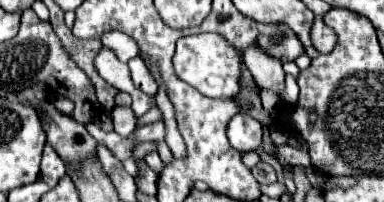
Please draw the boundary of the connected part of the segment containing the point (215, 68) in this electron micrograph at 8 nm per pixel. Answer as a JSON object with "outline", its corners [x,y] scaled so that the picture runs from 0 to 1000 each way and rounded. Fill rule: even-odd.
{"outline":[[[503,168],[461,198],[461,248],[451,267],[451,347],[461,386],[513,436],[529,475],[544,485],[607,485],[628,446],[628,356],[633,307],[617,248],[586,248],[586,228],[549,218],[544,168]]]}

